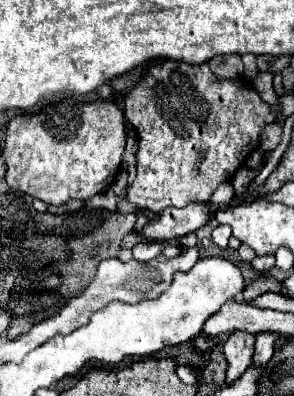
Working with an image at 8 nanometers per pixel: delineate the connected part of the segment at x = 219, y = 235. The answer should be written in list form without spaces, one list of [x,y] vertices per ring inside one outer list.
[[[224,224],[216,226],[214,232],[212,232],[212,240],[214,240],[214,244],[220,246],[220,248],[228,248],[228,240],[230,240],[230,236],[232,236],[232,232],[230,232],[230,228],[224,226]]]

